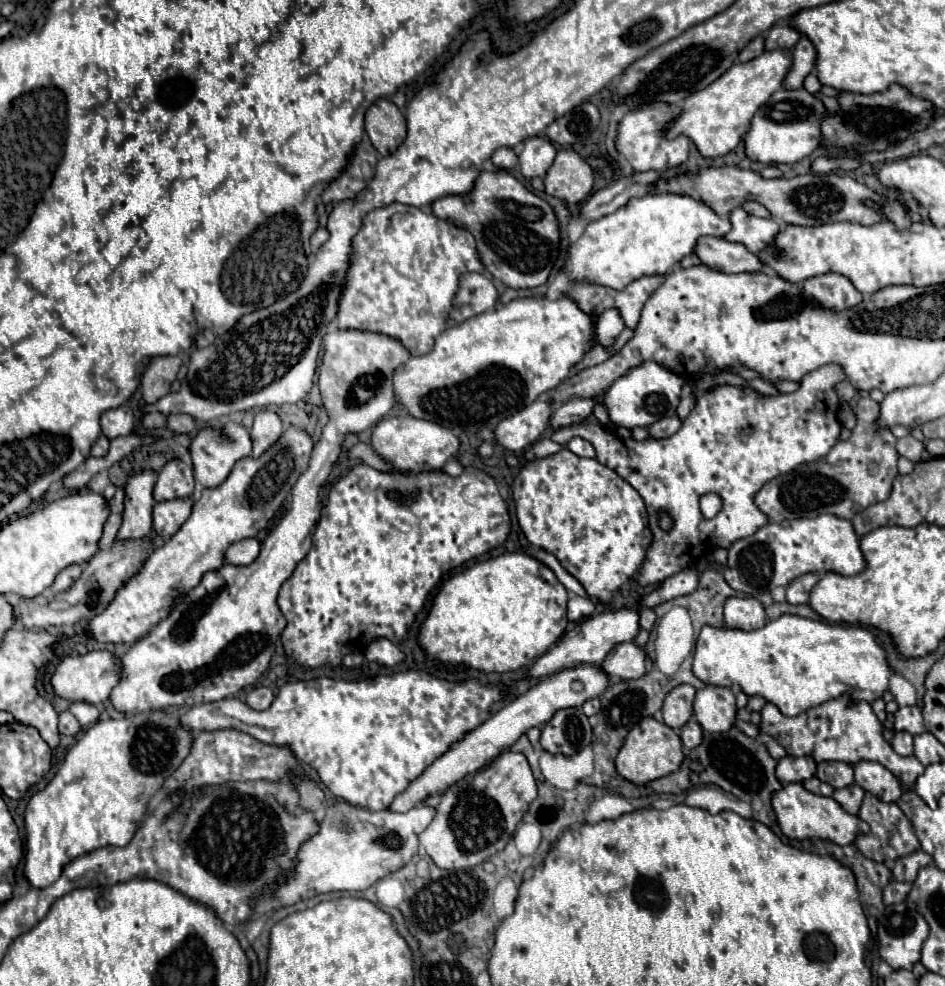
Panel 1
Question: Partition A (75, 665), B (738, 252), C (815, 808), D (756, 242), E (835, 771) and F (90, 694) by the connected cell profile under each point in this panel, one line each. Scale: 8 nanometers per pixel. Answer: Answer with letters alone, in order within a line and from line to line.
A F
B
C
D
E

